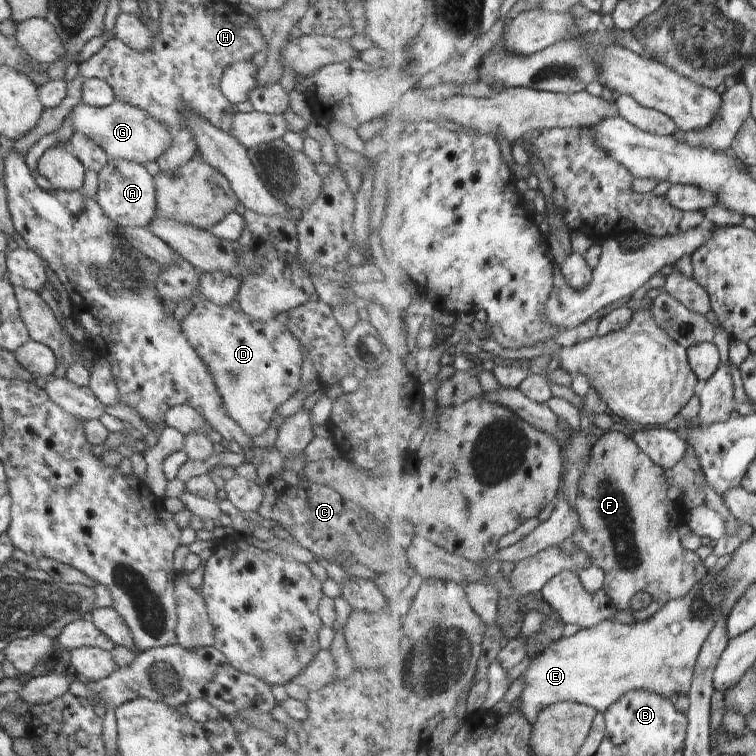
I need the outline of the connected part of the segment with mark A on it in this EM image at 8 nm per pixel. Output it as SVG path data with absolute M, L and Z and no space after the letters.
M111 159L98 173L98 191L94 199L120 228L146 227L157 217L156 191L153 176L144 165L126 159Z

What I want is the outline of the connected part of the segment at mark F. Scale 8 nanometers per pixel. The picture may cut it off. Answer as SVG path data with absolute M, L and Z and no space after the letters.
M608 431L604 436L602 436L595 447L593 448L593 459L591 465L587 468L584 478L581 480L581 493L576 501L576 507L581 514L581 525L580 528L575 532L572 537L577 546L585 550L592 560L592 564L603 568L606 571L605 586L607 593L613 598L615 605L619 610L630 610L632 608L632 600L638 592L647 592L651 596L651 603L645 607L641 608L639 612L636 613L636 618L642 622L652 618L655 614L660 612L660 609L664 605L667 605L670 601L674 601L679 598L687 597L688 594L695 589L696 584L702 582L706 576L709 575L706 564L704 564L702 558L698 556L696 551L686 550L682 546L682 536L680 536L680 527L687 522L689 514L692 512L688 506L684 503L683 499L670 500L668 498L668 490L670 490L669 480L667 479L667 469L659 464L656 464L655 460L650 458L648 453L645 453L635 441L634 438L628 438L628 434L624 434L621 431Z

